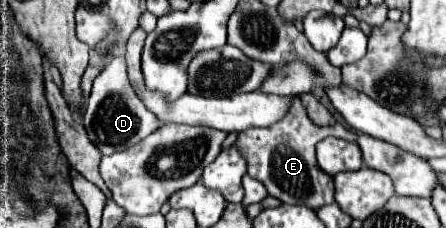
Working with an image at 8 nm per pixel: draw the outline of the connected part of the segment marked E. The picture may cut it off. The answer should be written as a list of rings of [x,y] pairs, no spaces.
[[[295,98],[287,116],[269,128],[249,128],[239,134],[237,146],[247,158],[249,176],[261,180],[269,190],[269,196],[279,198],[285,204],[305,204],[313,210],[335,202],[333,176],[325,174],[315,160],[315,144],[327,136],[351,140],[355,134],[343,126],[315,126],[301,100]]]

